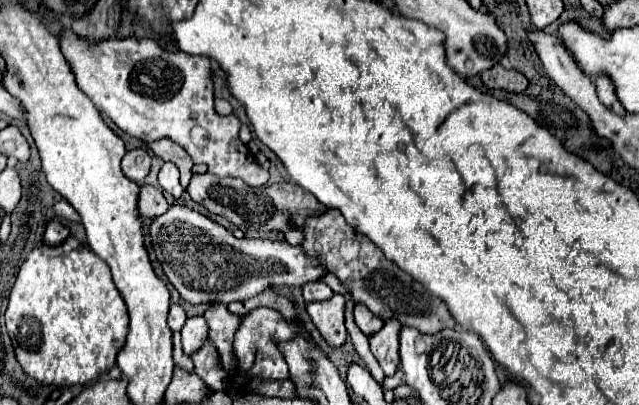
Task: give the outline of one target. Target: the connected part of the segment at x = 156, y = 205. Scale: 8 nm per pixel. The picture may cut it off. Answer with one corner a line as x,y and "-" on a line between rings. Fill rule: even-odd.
144,185
140,189
140,201
138,201
138,209
140,209
140,215
142,217
158,217
158,215
164,215
164,211
168,211
168,203
162,195
160,189
156,187
150,187
150,185

